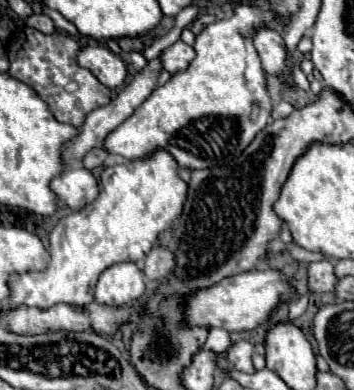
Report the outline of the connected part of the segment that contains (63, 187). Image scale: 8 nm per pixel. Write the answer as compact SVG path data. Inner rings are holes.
M69 167L51 181L51 189L61 203L71 209L81 209L99 195L97 181L83 167Z

